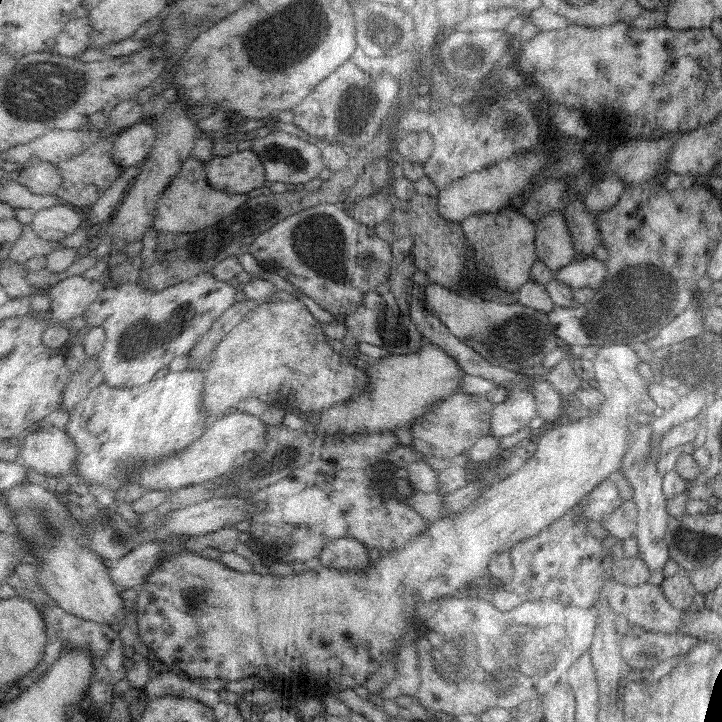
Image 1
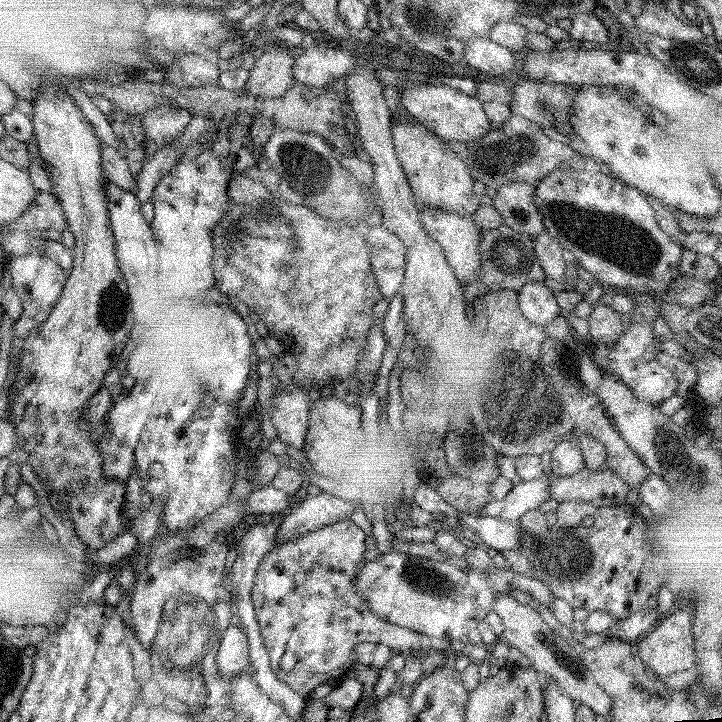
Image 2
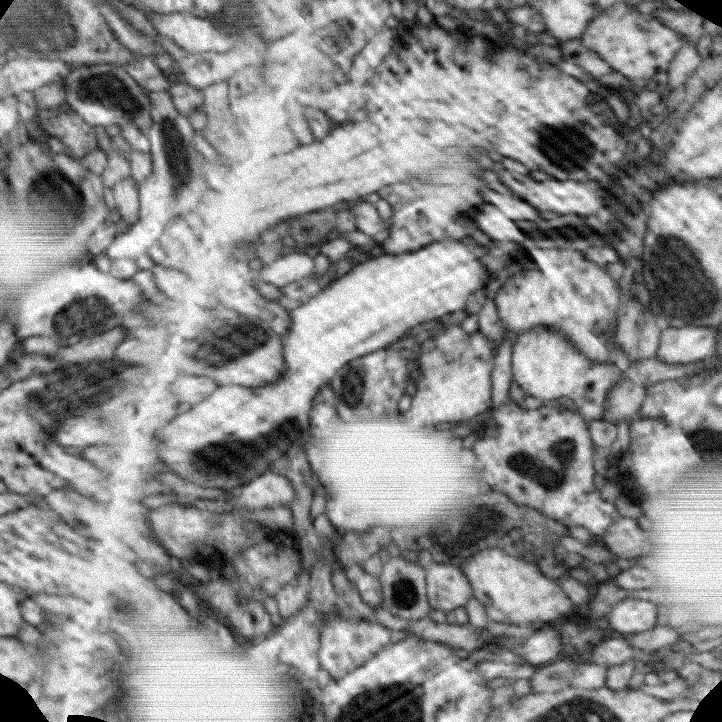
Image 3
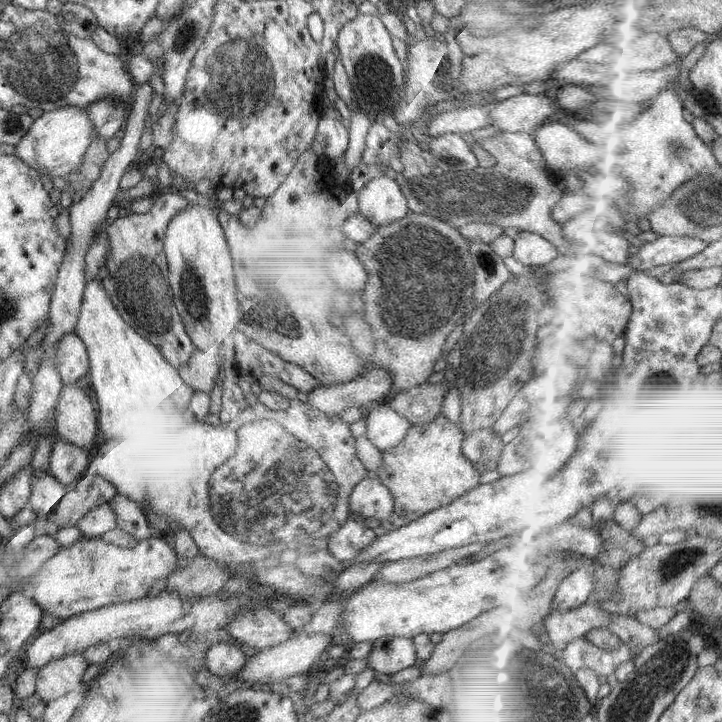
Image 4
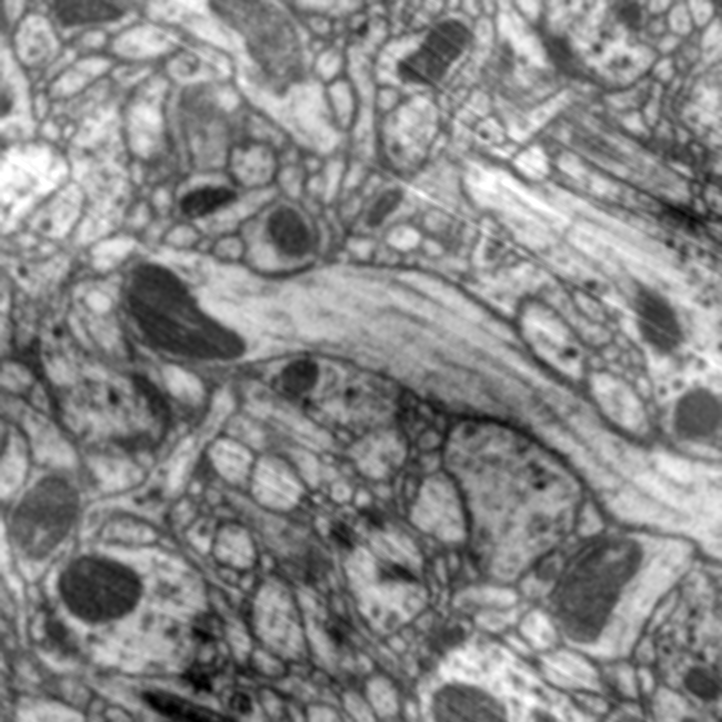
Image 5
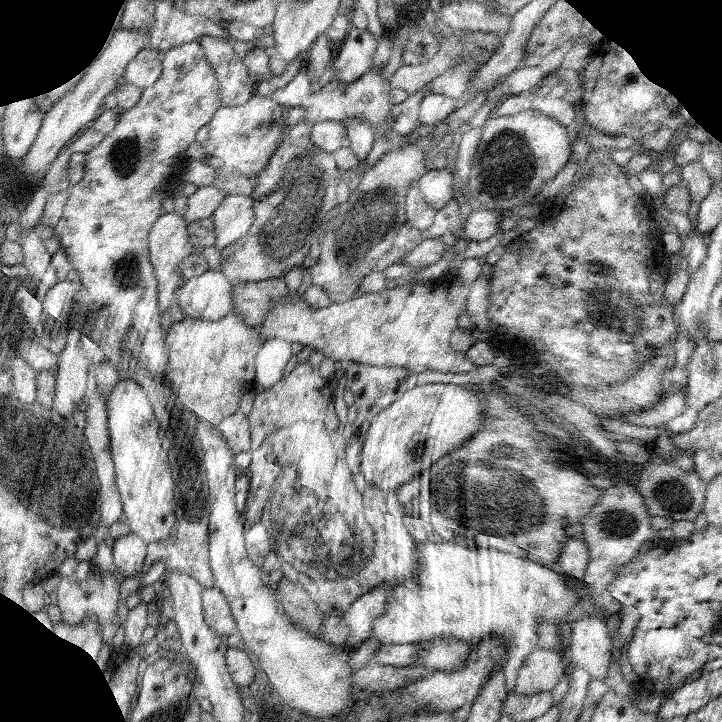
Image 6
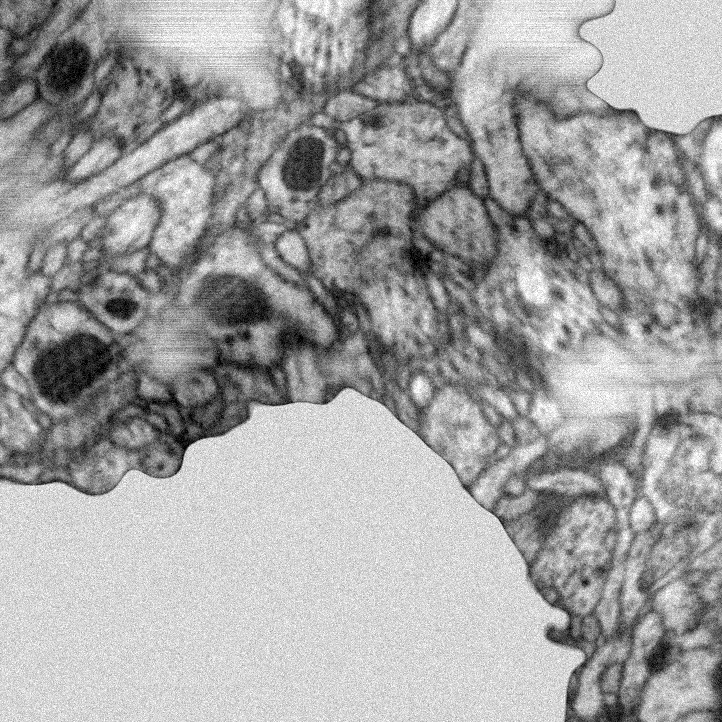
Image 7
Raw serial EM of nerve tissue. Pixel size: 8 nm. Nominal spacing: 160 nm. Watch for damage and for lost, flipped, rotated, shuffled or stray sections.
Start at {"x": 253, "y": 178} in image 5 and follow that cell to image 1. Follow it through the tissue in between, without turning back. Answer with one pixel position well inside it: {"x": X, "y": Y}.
{"x": 198, "y": 616}

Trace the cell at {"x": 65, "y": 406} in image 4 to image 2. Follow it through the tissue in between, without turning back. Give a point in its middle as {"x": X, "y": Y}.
{"x": 41, "y": 282}

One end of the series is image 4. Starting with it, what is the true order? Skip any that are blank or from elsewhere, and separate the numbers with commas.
4, 6, 2, 7, 1, 3, 5

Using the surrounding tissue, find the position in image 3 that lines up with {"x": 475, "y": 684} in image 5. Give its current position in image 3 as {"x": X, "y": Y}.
{"x": 684, "y": 465}

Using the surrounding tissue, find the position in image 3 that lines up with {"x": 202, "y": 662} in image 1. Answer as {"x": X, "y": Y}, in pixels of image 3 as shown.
{"x": 569, "y": 93}

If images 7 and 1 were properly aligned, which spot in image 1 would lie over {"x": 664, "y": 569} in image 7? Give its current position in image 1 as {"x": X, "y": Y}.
{"x": 575, "y": 643}

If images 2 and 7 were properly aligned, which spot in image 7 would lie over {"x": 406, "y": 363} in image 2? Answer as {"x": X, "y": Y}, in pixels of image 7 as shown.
{"x": 349, "y": 374}

